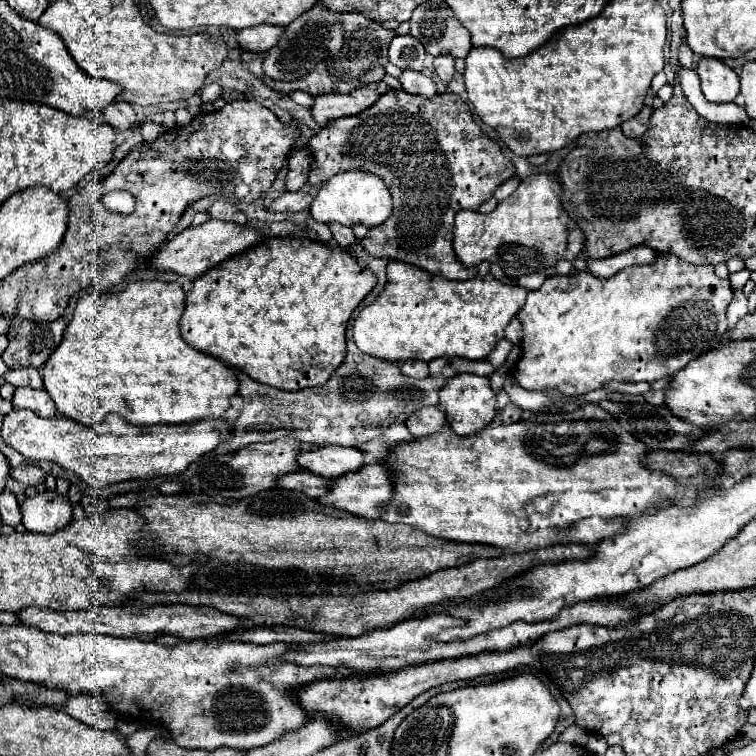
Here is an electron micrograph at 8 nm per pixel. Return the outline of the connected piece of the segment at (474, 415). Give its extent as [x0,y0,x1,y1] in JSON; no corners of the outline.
[439,373,495,437]

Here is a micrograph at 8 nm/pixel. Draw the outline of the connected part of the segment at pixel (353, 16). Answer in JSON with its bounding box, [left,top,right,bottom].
[241,13,397,95]

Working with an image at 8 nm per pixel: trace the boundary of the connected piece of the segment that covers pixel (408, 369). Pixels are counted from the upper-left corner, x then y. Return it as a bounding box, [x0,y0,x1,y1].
[401,359,429,379]

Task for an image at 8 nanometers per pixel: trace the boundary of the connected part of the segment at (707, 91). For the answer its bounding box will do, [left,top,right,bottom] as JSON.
[697,59,739,103]

